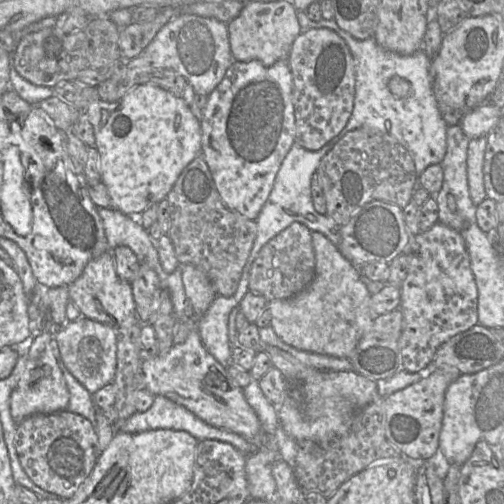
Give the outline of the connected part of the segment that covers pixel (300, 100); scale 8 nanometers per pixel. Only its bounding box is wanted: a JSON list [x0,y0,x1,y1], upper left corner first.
[288,28,355,151]

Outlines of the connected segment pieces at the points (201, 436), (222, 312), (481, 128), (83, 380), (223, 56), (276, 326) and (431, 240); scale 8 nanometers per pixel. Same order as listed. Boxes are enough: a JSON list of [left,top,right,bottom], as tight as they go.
[[117,395,258,455],[197,255,256,369],[459,101,503,139],[55,317,117,394],[140,14,235,95],[268,232,375,358],[399,222,478,372]]

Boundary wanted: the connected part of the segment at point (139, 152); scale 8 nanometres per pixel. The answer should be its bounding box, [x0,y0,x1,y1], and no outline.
[85,84,202,217]

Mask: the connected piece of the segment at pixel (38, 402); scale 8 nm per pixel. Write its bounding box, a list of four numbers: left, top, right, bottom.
[10,332,70,425]

